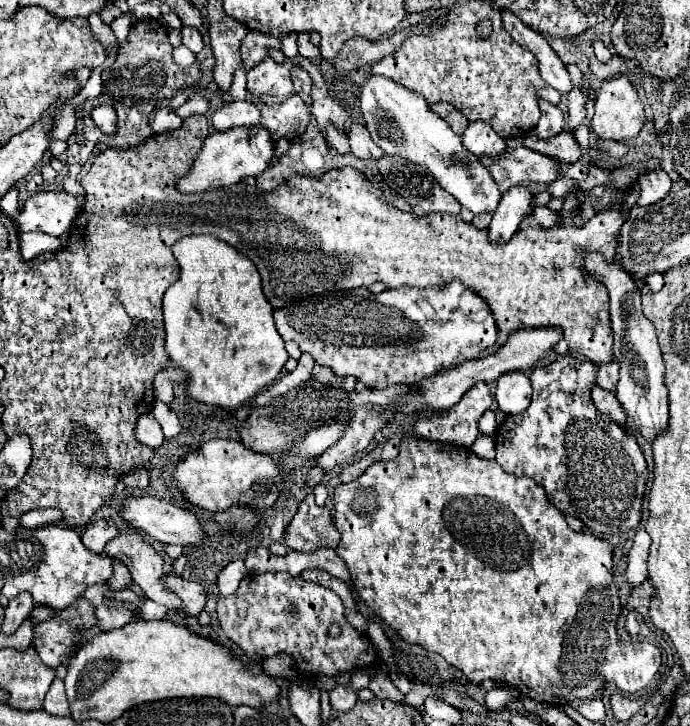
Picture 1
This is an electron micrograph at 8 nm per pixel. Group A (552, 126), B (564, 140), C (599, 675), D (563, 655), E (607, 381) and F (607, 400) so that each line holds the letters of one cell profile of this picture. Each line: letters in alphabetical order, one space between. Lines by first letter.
A
B
C D
E
F

